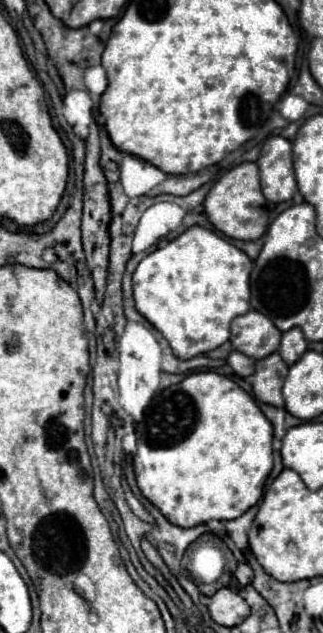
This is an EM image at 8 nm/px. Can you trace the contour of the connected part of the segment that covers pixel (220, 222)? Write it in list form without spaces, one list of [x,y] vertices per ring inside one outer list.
[[[240,163],[234,169],[230,169],[226,175],[222,175],[204,201],[206,215],[210,223],[220,229],[230,239],[242,239],[242,241],[256,241],[264,235],[268,227],[268,207],[266,197],[260,189],[260,177],[258,177],[258,165],[256,163]]]

